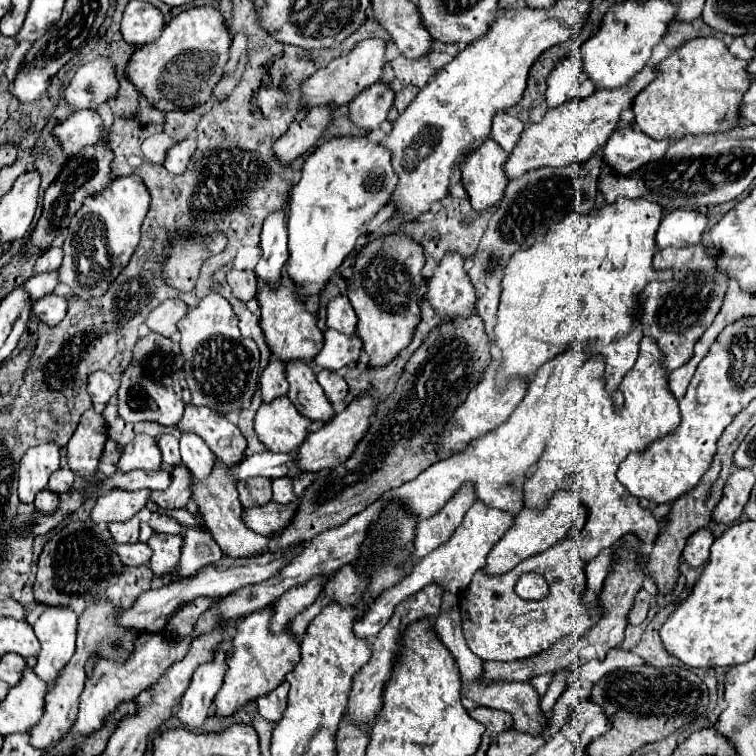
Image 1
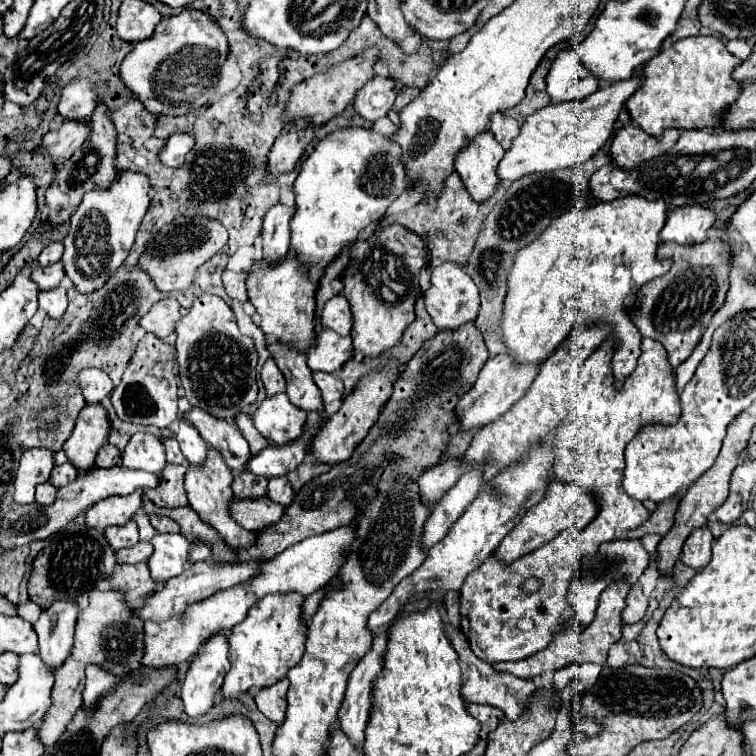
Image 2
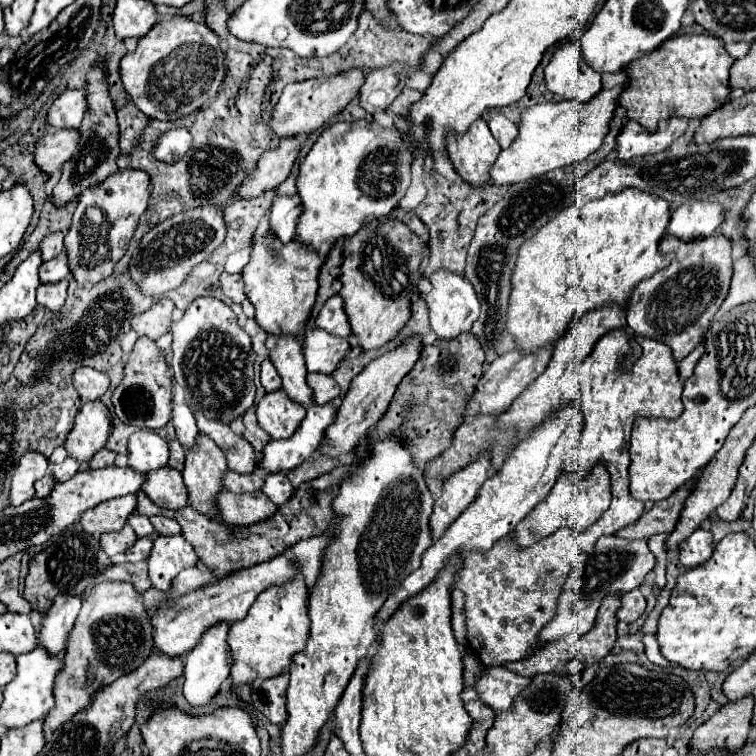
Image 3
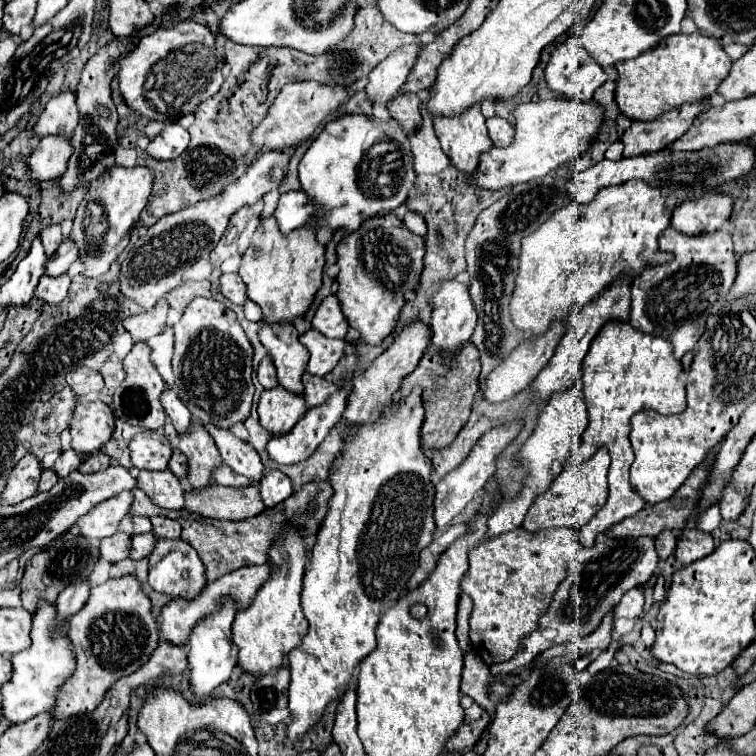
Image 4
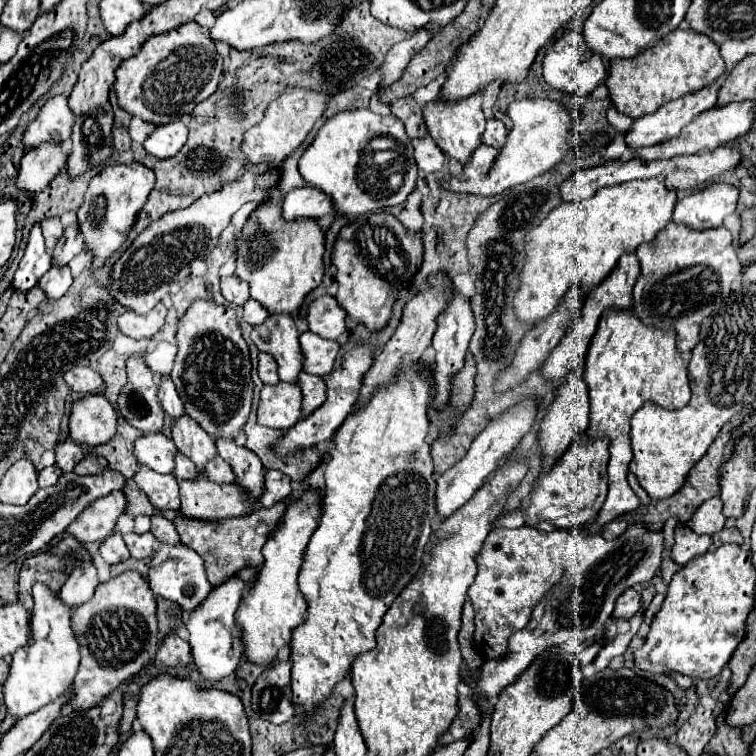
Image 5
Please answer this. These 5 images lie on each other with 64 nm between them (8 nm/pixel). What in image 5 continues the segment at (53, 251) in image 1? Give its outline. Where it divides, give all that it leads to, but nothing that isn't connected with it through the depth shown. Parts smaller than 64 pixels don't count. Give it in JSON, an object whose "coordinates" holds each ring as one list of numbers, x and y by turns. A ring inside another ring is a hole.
{"coordinates":[[58,216,42,220,42,234,44,234,44,240,46,240,46,248,48,248,48,252,54,250,54,246,56,246,56,242,60,240,62,232,64,232,64,228,62,228]]}

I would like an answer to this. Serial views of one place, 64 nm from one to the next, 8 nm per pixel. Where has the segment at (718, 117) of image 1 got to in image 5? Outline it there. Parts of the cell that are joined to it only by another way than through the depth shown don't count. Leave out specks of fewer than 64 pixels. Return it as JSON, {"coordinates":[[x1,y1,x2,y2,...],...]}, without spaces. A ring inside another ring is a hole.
{"coordinates":[[676,30,664,36,660,44,648,48,632,60,612,60,608,72,608,92,614,108,630,118,640,118,672,98,680,98,688,92,696,92,702,86,714,82,726,72,726,64,720,56,718,46,694,30]]}

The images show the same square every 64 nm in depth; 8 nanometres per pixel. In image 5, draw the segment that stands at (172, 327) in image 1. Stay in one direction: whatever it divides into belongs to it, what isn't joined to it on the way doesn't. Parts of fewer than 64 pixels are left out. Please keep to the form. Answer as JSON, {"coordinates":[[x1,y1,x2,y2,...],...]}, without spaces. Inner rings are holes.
{"coordinates":[[156,304,148,314,124,312,122,316,118,316,118,330,134,340,152,338,164,326,164,316,166,316,164,304]]}

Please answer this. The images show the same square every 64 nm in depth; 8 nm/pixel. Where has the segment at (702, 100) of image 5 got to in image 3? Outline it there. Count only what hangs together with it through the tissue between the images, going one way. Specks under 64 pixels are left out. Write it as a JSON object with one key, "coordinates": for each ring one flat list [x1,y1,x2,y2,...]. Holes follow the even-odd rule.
{"coordinates":[[672,118,672,120,660,122,660,128,656,128,656,132,648,132,644,126,630,120,622,128,620,136,616,138,618,158,630,160,634,156,658,154,658,152,666,150,676,138,680,138,688,126,690,126,690,120]]}

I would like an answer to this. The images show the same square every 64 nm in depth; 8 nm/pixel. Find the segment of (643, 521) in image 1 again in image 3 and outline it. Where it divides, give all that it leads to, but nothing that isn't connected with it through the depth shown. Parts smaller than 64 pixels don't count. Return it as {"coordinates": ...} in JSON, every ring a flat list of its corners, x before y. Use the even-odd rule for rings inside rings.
{"coordinates":[[624,328,606,332,596,342,596,348,592,348,592,352,586,356,578,372,582,392,580,400,586,424,576,450,572,450,570,456,564,456,562,468,584,478,588,476,590,468,594,468,600,460,606,460,612,484,610,508,588,530,582,532,582,548,588,550,596,544,600,536,616,534,620,528,634,524,644,512,644,502,628,494,628,444,634,420,638,416,676,418,684,410,682,404,684,384,678,374,678,364,672,358,672,350,664,342,646,336,636,336,636,342,642,348,640,360,636,360,636,364,630,368,620,368,620,356,628,352,628,336,632,336,632,332],[656,534,650,538,648,546,650,550,654,552,656,556,656,568,654,568,654,574,656,574,656,588,664,588,666,584,666,554,668,554,668,548,666,548,666,540,668,540,668,534]]}

